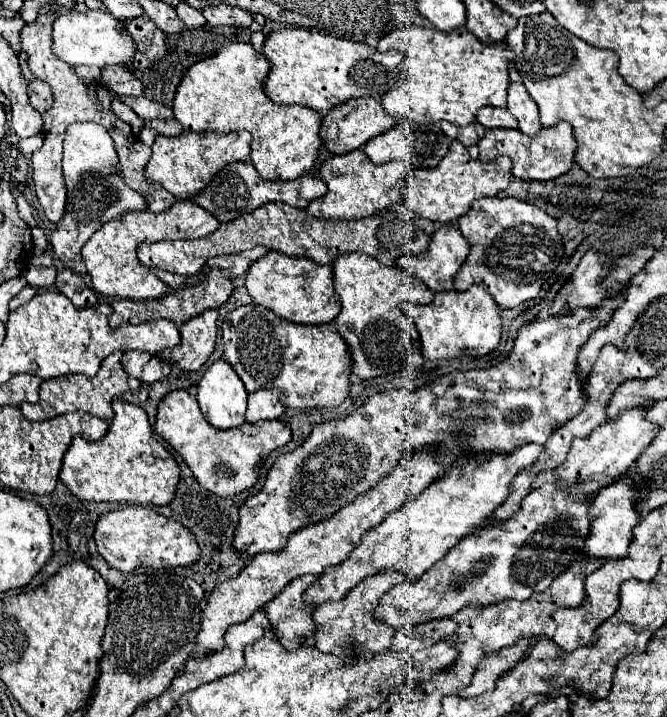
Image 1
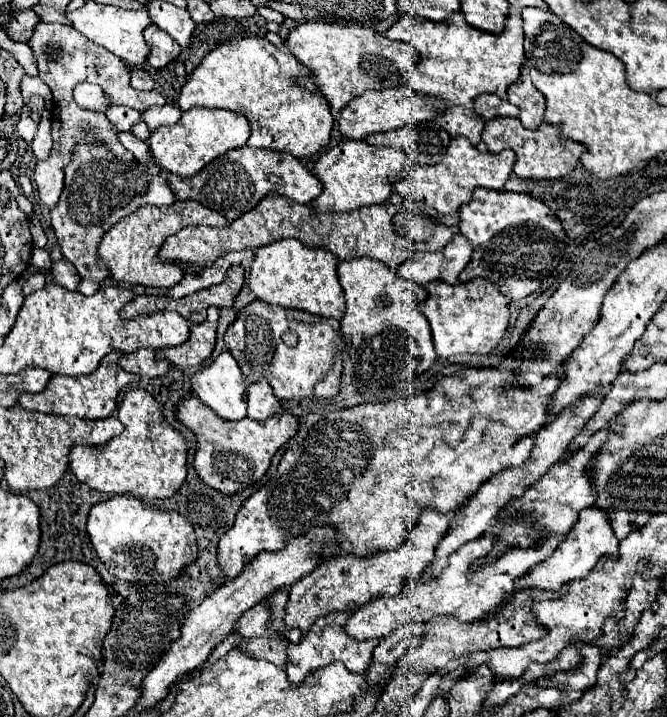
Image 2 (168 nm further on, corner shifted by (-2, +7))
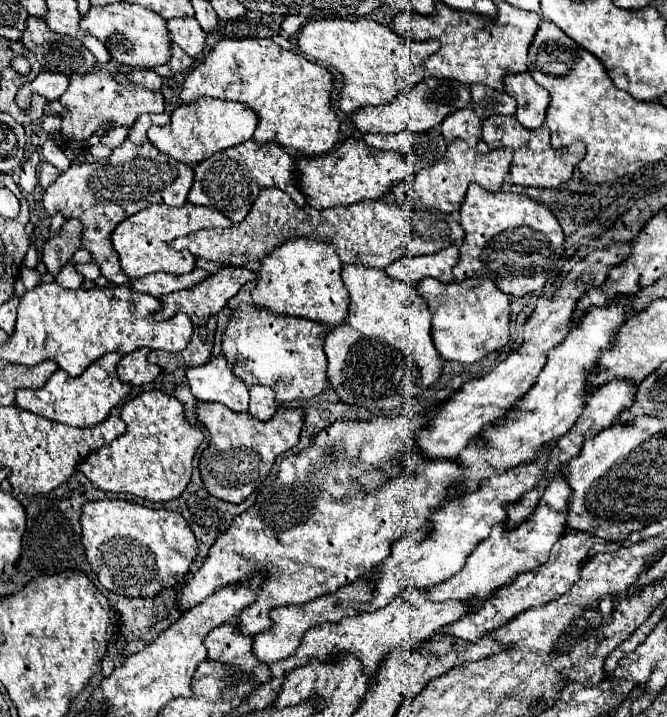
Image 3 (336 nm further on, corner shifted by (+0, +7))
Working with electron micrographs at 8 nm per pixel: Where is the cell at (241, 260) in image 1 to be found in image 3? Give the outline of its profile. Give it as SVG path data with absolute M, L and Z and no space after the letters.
M194 269L188 275L170 275L170 273L148 273L140 279L130 281L130 287L140 293L150 293L154 297L162 297L180 289L190 289L202 279L206 279L208 273L202 269Z

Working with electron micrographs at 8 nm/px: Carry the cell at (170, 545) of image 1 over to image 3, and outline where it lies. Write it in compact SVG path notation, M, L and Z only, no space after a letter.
M104 499L82 507L82 545L86 559L106 591L122 597L154 597L168 587L176 587L190 573L190 563L198 557L198 543L188 523L178 511L152 509L128 499Z

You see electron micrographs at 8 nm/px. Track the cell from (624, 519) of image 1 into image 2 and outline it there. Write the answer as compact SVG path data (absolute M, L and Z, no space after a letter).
M586 507L586 509L582 509L574 529L570 529L568 539L556 547L554 555L550 559L546 559L542 565L536 565L534 569L530 569L530 573L526 573L526 577L522 577L516 585L518 585L518 589L542 587L548 591L558 591L564 583L586 577L590 573L590 569L598 563L600 557L604 557L604 555L616 557L618 543L620 541L612 529L612 521L608 517L608 511L598 509L598 507Z

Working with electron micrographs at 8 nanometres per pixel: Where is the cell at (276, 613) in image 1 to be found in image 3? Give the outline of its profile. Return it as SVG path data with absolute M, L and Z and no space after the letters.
M232 623L212 629L206 635L204 647L208 651L208 661L220 661L236 667L238 671L252 675L258 685L270 679L268 665L260 663L252 653L252 637L244 637Z

